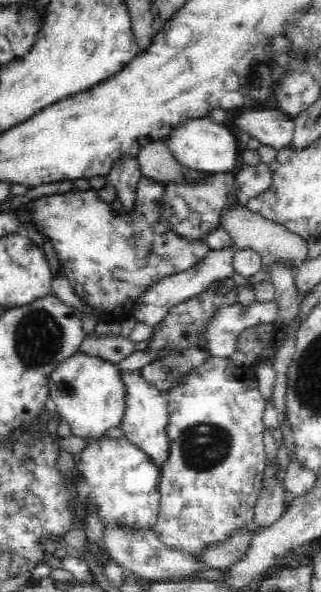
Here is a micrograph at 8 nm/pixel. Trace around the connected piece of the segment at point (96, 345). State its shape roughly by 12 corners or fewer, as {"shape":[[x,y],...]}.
{"shape":[[120,334],[86,335],[79,351],[117,365],[138,351]]}

